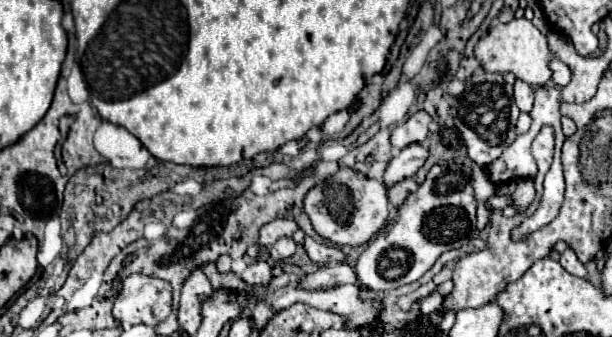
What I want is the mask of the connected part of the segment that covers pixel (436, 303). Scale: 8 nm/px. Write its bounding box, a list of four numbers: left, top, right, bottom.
[420,293,444,315]

